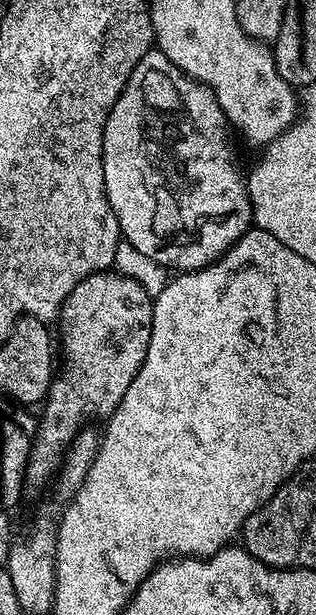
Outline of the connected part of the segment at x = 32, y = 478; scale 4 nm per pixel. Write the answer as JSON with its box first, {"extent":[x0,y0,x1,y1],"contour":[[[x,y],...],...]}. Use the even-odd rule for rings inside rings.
{"extent":[25,269,154,492],"contour":[[[110,269],[107,271],[96,271],[94,275],[87,276],[83,281],[79,281],[79,285],[75,285],[75,289],[71,291],[69,296],[65,298],[65,304],[61,307],[61,314],[59,316],[59,324],[61,323],[61,339],[59,335],[59,347],[65,350],[65,372],[58,374],[54,378],[47,398],[44,400],[43,408],[45,412],[41,415],[41,424],[37,427],[37,435],[32,436],[31,446],[29,448],[29,460],[27,461],[27,469],[25,470],[25,485],[31,492],[41,491],[45,486],[50,486],[51,480],[60,472],[62,463],[65,462],[65,456],[73,442],[77,438],[78,433],[86,430],[87,425],[92,419],[102,417],[108,417],[112,415],[113,410],[119,405],[119,401],[123,401],[123,393],[127,393],[127,389],[131,385],[131,381],[135,381],[135,377],[139,373],[139,369],[145,364],[145,358],[147,357],[147,345],[151,341],[151,329],[153,328],[153,301],[154,296],[139,283],[137,280],[133,280],[129,276],[122,275],[120,271],[116,269]]]}

